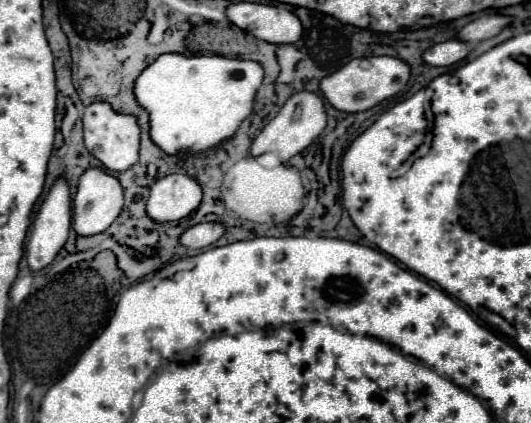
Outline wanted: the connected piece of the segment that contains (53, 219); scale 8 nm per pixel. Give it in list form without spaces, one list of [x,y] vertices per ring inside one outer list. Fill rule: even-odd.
[[[57,179],[43,201],[27,241],[27,263],[33,273],[45,269],[65,245],[71,229],[71,199],[65,179]]]

